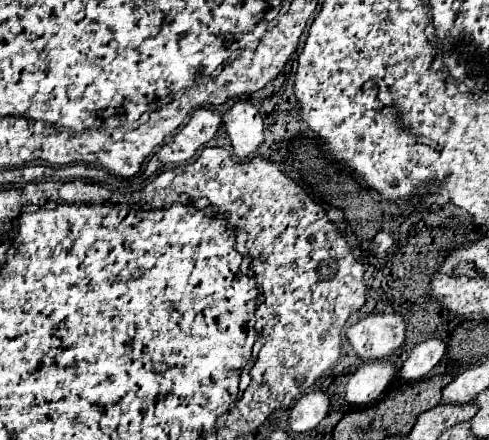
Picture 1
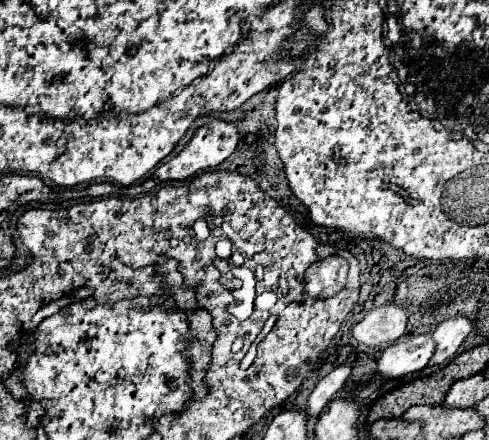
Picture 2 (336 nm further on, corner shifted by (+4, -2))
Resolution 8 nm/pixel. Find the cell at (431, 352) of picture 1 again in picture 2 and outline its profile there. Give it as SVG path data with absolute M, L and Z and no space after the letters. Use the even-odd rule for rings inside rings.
M464 316L450 318L450 320L444 320L442 324L438 324L432 334L436 352L432 354L430 364L442 364L442 362L454 358L458 346L466 340L470 330L472 330L472 322Z

